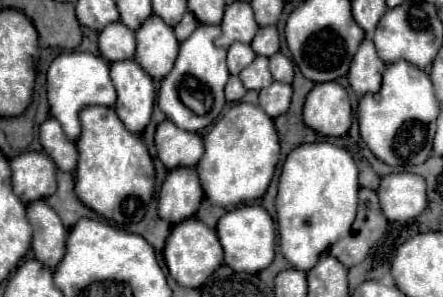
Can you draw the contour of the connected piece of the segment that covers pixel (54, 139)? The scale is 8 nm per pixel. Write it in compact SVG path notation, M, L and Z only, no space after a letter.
M48 116L42 122L42 126L40 126L40 144L46 152L46 156L50 156L60 170L72 172L76 168L76 160L78 160L76 144L64 136L62 126L58 124L56 118Z

